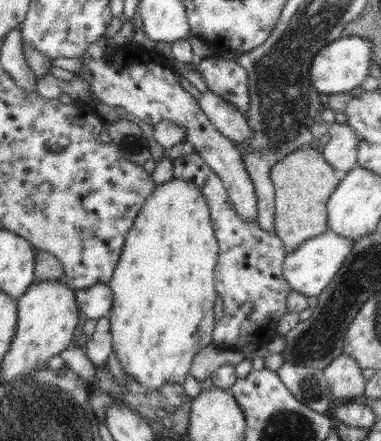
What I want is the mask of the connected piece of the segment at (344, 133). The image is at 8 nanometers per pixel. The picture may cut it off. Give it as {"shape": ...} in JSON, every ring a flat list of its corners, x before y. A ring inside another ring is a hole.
{"shape":[[333,123,329,128,330,139,322,150,322,155,326,163,330,163,332,169,348,173,358,166,358,137,356,133,347,125,347,123]]}

